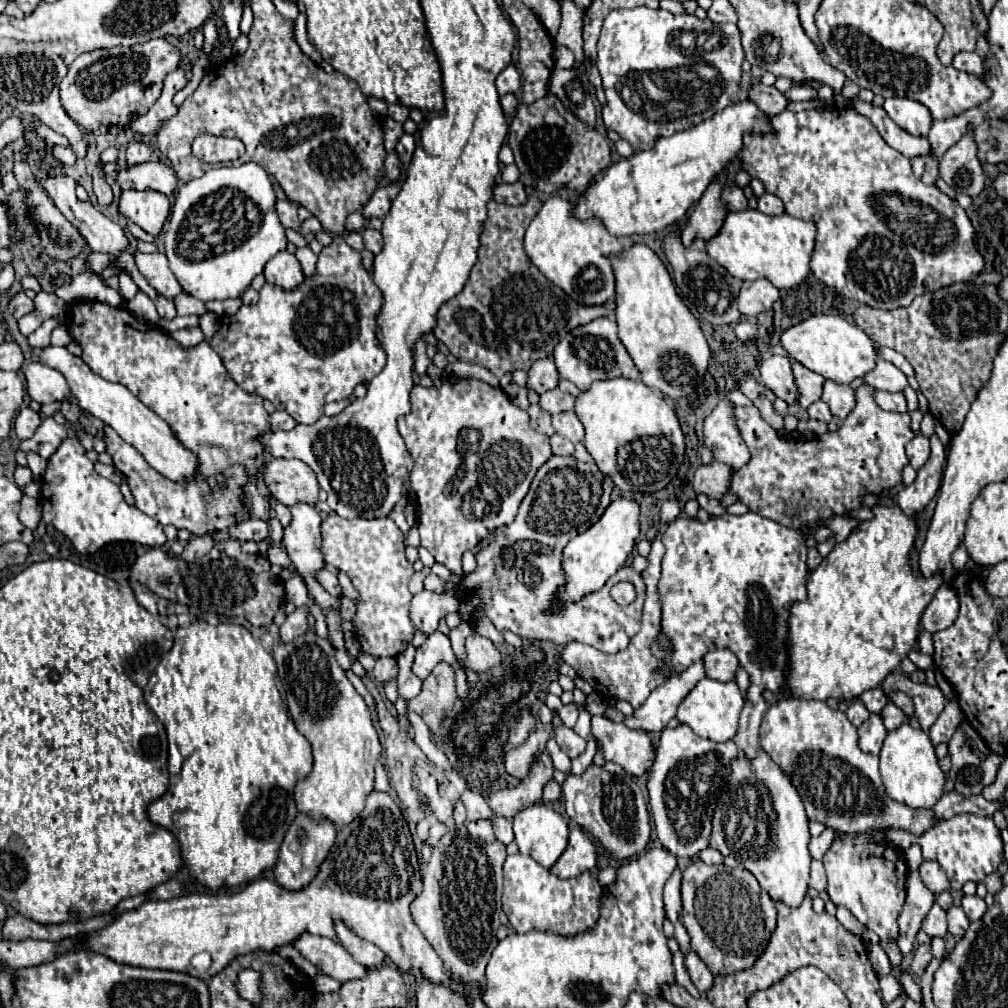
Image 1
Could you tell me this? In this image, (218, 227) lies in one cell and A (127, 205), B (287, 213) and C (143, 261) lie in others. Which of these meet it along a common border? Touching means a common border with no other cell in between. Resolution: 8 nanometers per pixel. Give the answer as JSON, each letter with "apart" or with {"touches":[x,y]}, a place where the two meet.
{"A":{"touches":[169,210]},"B":{"touches":[277,215]},"C":{"touches":[173,273]}}

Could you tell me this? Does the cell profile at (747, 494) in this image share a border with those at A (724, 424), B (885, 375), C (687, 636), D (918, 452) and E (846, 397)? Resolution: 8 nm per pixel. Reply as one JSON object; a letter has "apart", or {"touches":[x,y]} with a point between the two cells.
{"A":{"touches":[742,439]},"B":{"touches":[871,386]},"C":{"touches":[774,521]},"D":{"touches":[905,450]},"E":{"touches":[853,407]}}

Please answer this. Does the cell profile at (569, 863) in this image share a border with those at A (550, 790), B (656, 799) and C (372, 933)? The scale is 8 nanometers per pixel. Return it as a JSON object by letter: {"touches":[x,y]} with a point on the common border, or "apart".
{"A":"apart","B":"apart","C":"apart"}

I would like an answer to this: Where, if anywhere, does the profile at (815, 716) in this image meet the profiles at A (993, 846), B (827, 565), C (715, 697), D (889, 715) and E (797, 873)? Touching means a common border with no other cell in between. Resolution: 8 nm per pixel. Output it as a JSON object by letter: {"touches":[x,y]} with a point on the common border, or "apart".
{"A":{"touches":[910,831]},"B":{"touches":[799,697]},"C":"apart","D":"apart","E":{"touches":[789,780]}}

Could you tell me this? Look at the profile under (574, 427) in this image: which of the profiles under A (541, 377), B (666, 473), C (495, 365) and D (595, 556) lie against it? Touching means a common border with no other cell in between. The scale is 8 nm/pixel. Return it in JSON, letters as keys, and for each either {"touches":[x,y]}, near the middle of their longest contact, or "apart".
{"A":"apart","B":{"touches":[582,424]},"C":"apart","D":"apart"}

